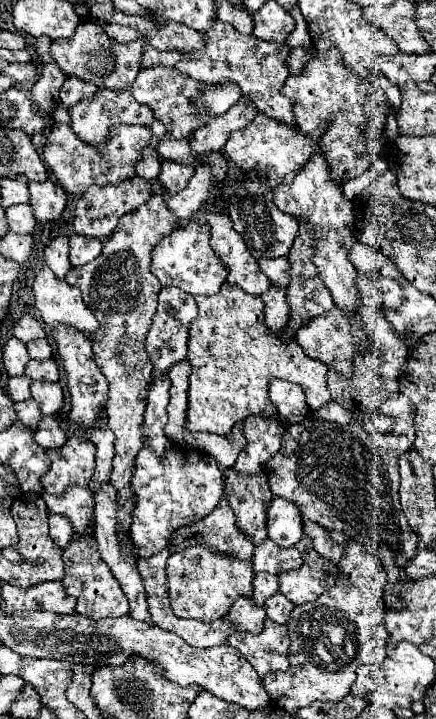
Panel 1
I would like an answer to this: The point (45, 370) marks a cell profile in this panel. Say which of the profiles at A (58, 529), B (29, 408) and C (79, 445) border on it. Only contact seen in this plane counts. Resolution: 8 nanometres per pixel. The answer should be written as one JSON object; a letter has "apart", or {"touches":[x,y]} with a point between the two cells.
{"A":"apart","B":"apart","C":"apart"}

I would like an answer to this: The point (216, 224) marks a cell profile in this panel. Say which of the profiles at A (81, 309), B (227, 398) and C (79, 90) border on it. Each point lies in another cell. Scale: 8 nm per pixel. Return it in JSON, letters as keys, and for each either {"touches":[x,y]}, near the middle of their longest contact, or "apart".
{"A":"apart","B":{"touches":[242,289]},"C":"apart"}

